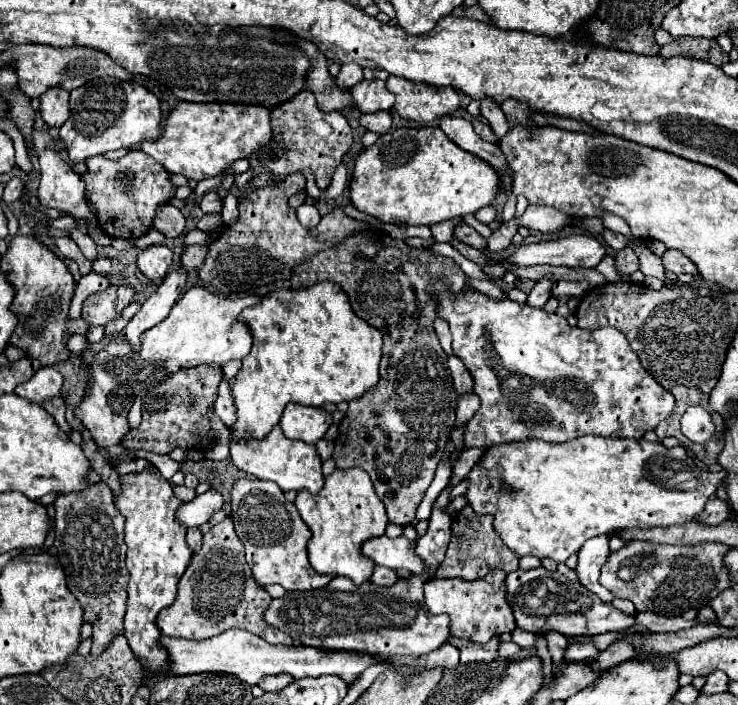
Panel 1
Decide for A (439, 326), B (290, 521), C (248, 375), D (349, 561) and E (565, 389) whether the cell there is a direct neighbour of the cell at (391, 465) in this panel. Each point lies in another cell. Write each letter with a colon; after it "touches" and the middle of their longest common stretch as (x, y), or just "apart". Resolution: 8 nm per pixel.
A: touches (438, 338)
B: apart
C: touches (358, 317)
D: touches (373, 486)
E: touches (448, 287)

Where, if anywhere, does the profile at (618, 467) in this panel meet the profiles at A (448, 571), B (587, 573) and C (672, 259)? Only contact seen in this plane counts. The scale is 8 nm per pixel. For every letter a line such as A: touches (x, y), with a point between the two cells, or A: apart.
A: touches (495, 529)
B: touches (592, 538)
C: apart

